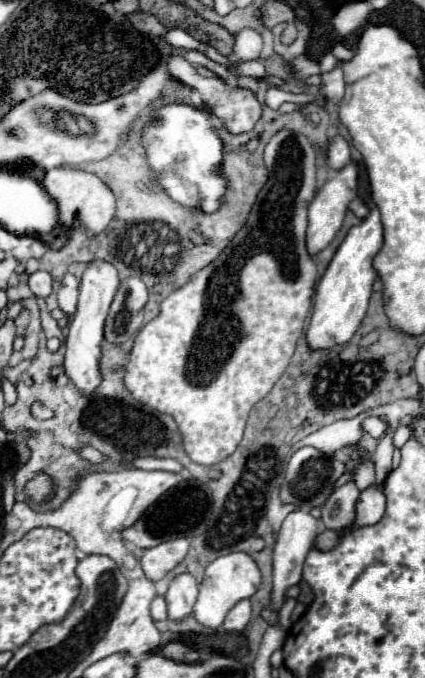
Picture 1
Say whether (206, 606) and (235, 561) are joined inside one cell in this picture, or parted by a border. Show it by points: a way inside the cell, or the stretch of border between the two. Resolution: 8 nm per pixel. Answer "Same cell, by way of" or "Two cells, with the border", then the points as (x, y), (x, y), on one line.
Same cell, by way of (227, 570)

